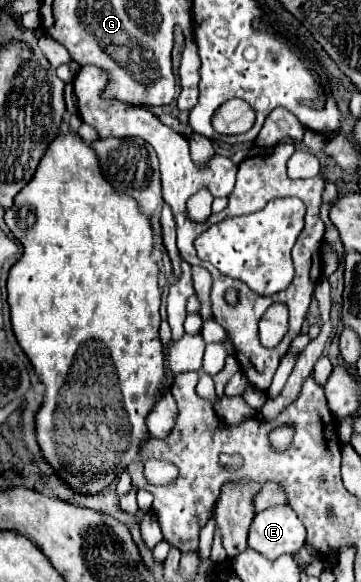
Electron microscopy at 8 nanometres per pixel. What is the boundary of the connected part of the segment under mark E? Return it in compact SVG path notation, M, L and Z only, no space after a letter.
M290 504L270 506L256 514L248 536L248 546L268 560L294 554L306 540L306 528Z

